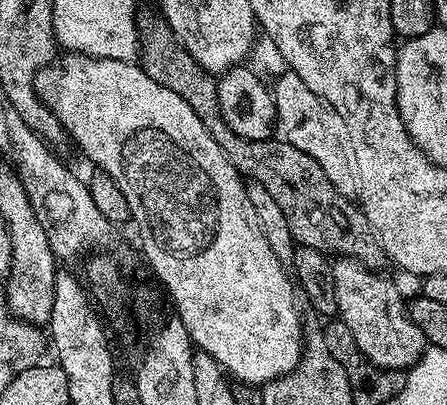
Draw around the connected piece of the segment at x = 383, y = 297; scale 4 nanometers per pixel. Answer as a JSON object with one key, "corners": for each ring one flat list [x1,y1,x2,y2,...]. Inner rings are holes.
{"corners":[[337,257,332,266,336,316,351,331,359,351,381,369,401,371,412,367,425,353,427,342,423,331,411,323,406,298,401,298,396,283,377,273,381,271,376,268,350,257]]}

